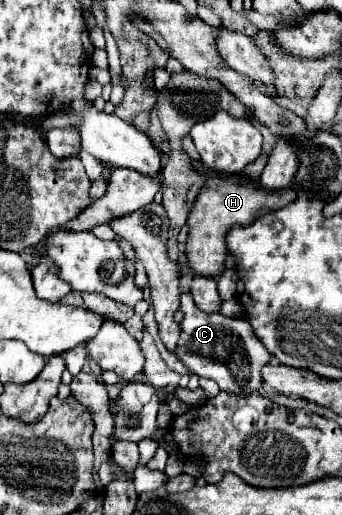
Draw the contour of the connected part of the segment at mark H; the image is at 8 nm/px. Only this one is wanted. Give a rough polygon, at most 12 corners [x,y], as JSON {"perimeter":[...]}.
{"perimeter":[[212,177],[188,217],[194,273],[224,269],[226,231],[282,209],[296,189]]}

